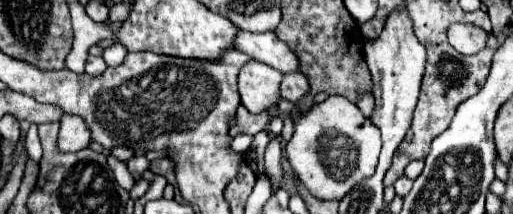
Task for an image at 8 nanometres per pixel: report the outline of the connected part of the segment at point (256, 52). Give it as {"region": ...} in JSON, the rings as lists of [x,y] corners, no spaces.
{"region":[[[238,29],[236,39],[234,39],[234,49],[248,53],[252,59],[258,59],[280,73],[288,71],[298,71],[298,59],[292,55],[290,47],[284,45],[274,31],[266,33],[250,33],[244,29]]]}

